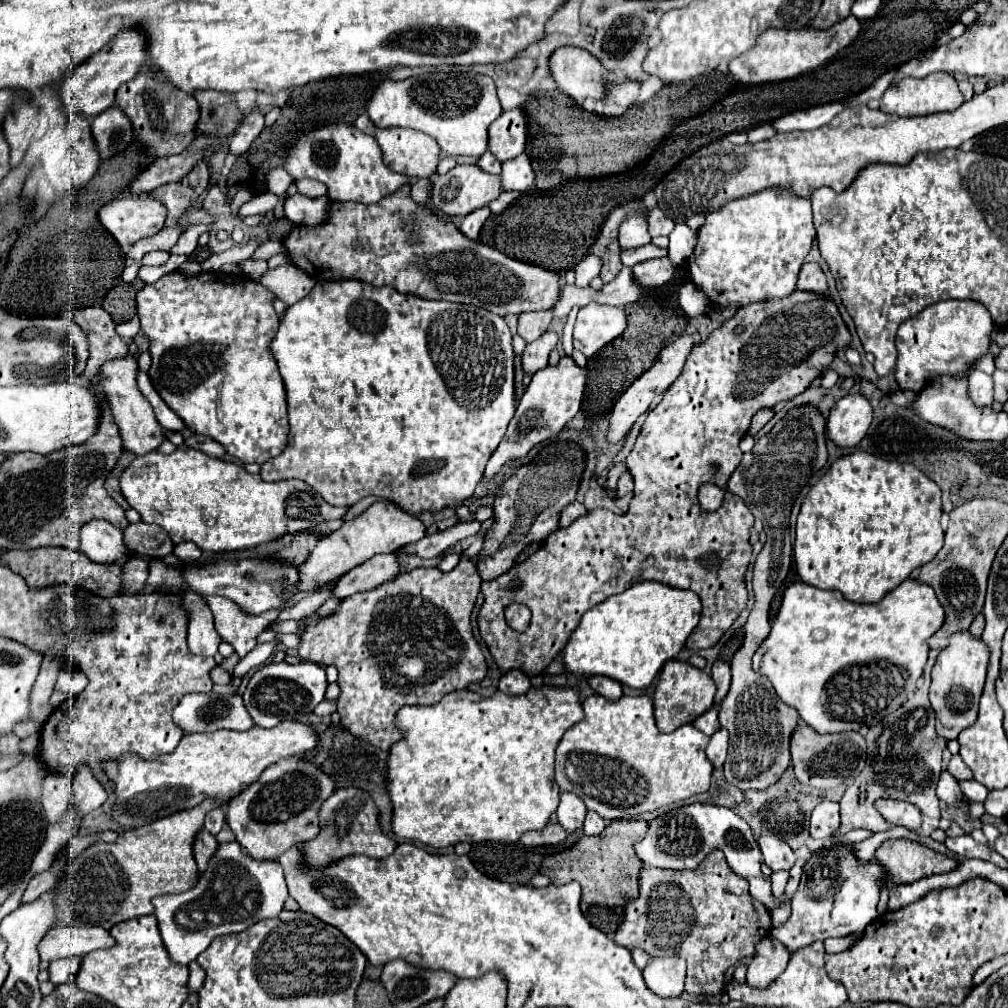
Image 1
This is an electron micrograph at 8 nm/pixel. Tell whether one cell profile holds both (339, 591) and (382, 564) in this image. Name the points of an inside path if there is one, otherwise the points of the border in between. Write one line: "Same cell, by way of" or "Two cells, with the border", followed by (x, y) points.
Same cell, by way of (341, 590)

